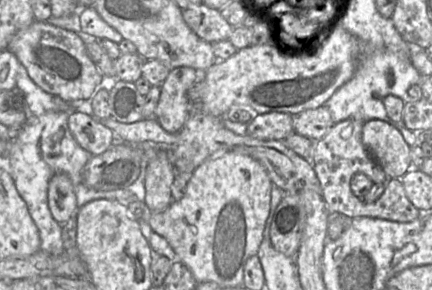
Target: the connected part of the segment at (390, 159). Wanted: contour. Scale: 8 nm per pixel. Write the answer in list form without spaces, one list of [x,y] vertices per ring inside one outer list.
[[[372,119],[364,123],[362,143],[389,179],[401,179],[411,168],[410,148],[391,124]]]

